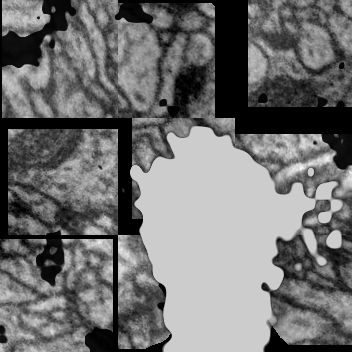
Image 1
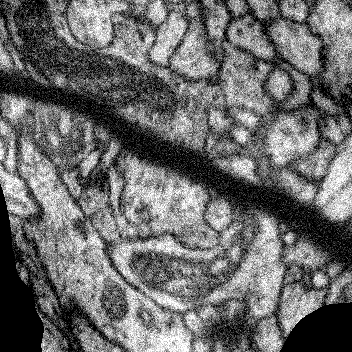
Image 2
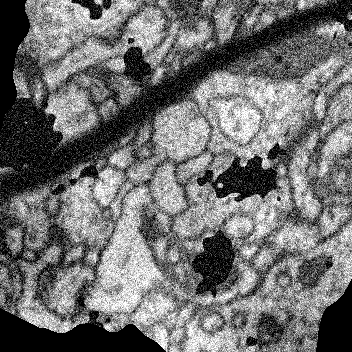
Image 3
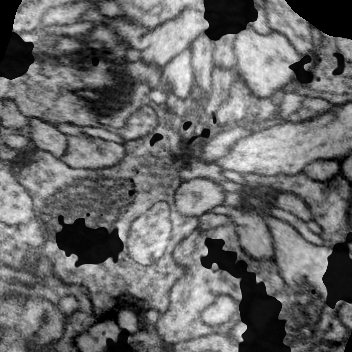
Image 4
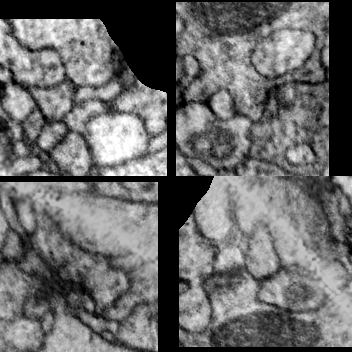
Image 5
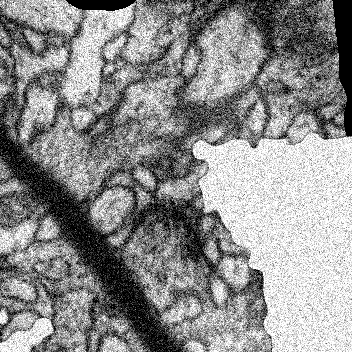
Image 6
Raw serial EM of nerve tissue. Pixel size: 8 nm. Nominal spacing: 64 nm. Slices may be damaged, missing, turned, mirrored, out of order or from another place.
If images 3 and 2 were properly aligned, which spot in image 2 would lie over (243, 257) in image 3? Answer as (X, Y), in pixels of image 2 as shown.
(135, 248)

